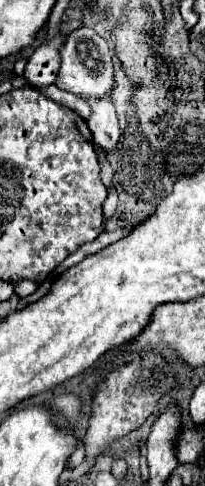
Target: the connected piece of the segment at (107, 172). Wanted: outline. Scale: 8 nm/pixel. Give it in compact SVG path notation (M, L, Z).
M102 153L98 155L100 166L100 178L106 188L111 188L113 185L114 171L107 161L106 154Z

